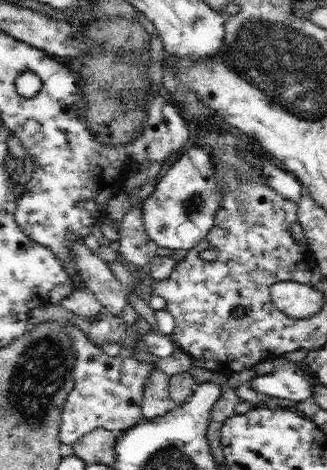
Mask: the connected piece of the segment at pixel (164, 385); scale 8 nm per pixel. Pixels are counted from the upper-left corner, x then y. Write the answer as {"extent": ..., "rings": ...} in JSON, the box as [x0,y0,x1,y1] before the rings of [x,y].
{"extent":[142,369,173,419],"rings":[[[155,369],[145,379],[142,397],[142,414],[145,419],[161,417],[173,408],[171,396],[169,396],[169,379],[169,375]]]}

